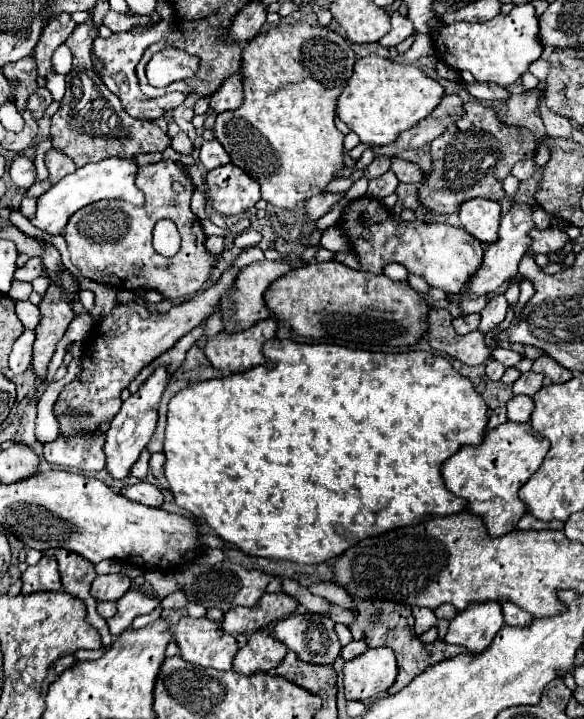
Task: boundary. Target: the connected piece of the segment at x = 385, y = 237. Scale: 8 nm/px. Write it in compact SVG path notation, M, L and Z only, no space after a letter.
M373 198L353 200L337 224L347 234L359 262L365 272L381 274L387 262L399 262L409 272L423 276L429 286L439 288L447 294L459 294L469 282L469 276L477 272L483 258L483 244L473 238L463 228L453 228L449 224L425 224L425 222L403 222L399 226L393 216Z

